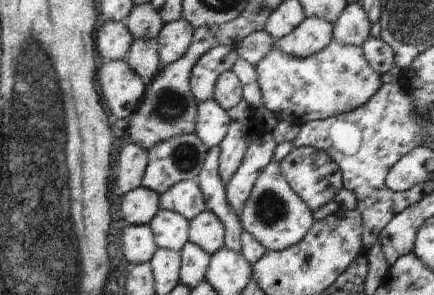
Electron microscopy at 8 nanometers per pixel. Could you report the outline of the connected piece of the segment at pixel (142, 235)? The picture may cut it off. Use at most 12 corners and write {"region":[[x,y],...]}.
{"region":[[150,225],[128,226],[123,254],[132,264],[150,262],[156,252]]}

